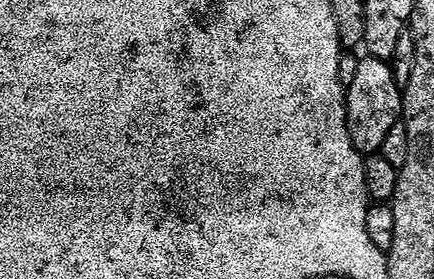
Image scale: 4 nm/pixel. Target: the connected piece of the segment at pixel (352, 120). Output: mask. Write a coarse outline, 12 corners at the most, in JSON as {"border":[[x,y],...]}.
{"border":[[363,58],[346,87],[352,145],[381,152],[399,126],[391,64]]}

